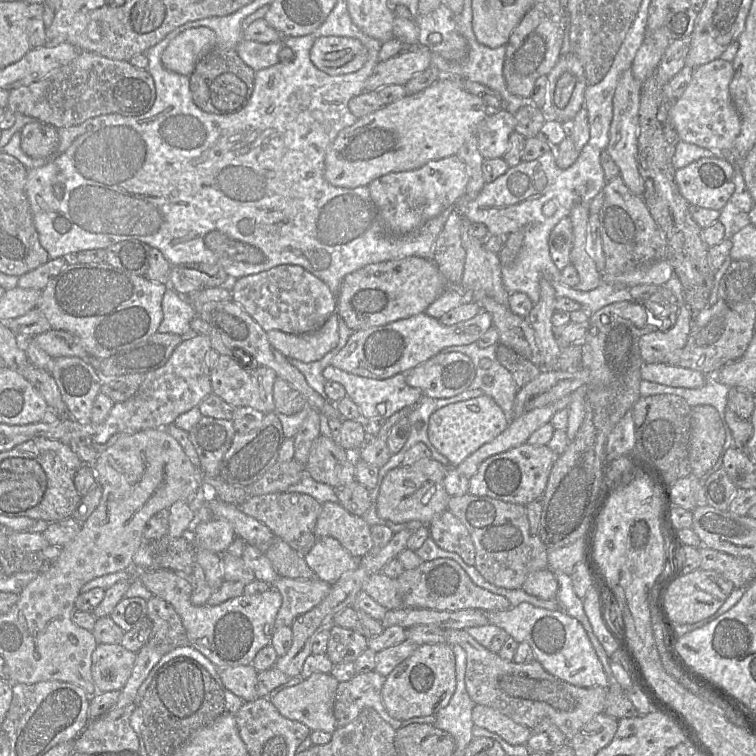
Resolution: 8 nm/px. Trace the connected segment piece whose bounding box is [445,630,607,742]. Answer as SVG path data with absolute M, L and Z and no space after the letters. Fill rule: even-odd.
M446 630L445 643L450 646L459 645L466 651L465 685L471 700L477 705L497 710L530 730L543 719L549 719L564 734L568 742L595 715L604 711L607 688L574 686L548 673L536 659L526 664L506 661L497 653L480 645L465 630Z

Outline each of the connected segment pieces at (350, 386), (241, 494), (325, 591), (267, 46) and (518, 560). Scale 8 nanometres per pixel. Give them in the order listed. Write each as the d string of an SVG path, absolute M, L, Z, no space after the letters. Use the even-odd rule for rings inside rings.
M330 364L325 367L323 376L326 381L338 382L343 385L348 397L359 407L363 421L379 416L386 420L401 409L414 406L423 396L422 390L406 383L404 373L377 380L340 370Z
M202 474L202 483L209 497L235 505L245 514L266 525L276 537L284 540L293 550L303 557L316 542L315 527L322 504L308 494L299 492L278 492L260 496L250 496L244 491L244 485L232 485L221 477L211 478Z
M316 576L309 579L278 577L270 584L282 596L274 628L290 627L293 621L319 604L330 592L333 583Z
M243 39L236 46L236 51L244 63L257 72L278 63L282 47L282 42L259 43Z
M451 496L448 509L468 529L475 548L475 568L483 578L507 590L522 589L528 575L547 568L548 550L530 533L526 507L488 496Z

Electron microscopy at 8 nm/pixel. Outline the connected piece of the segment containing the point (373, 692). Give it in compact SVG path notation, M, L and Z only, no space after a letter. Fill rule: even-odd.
M371 671L356 674L348 681L339 682L333 699L336 728L352 722L365 708L374 709L394 730L397 731L403 727L401 721L388 714L382 703L381 690L385 678Z

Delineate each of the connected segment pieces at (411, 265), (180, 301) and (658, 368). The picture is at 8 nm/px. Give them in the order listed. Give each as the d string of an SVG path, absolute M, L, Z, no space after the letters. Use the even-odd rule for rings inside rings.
M422 257L370 264L345 276L336 295L336 313L352 331L383 326L425 313L449 286L436 264Z
M170 287L164 294L162 311L163 320L158 328L159 332L174 333L182 337L192 334L190 323L197 316L197 312L189 303L188 298Z
M644 363L641 378L666 386L689 389L701 388L707 381L706 375L700 371L666 363Z

